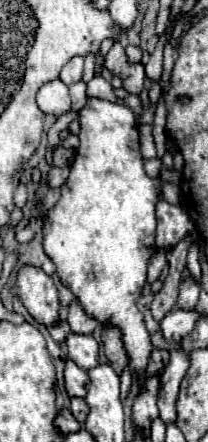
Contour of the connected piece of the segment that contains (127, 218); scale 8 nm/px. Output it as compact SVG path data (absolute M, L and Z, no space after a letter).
M92 98L92 152L78 152L68 180L62 184L62 198L48 212L44 220L44 252L56 266L56 274L62 284L82 302L82 308L102 324L114 324L122 330L124 348L130 358L132 372L144 380L144 370L152 352L150 336L144 328L142 314L136 308L136 300L146 284L146 266L154 254L156 240L156 216L154 204L162 192L160 178L150 178L144 172L144 160L138 144L138 126L132 110L122 104Z

